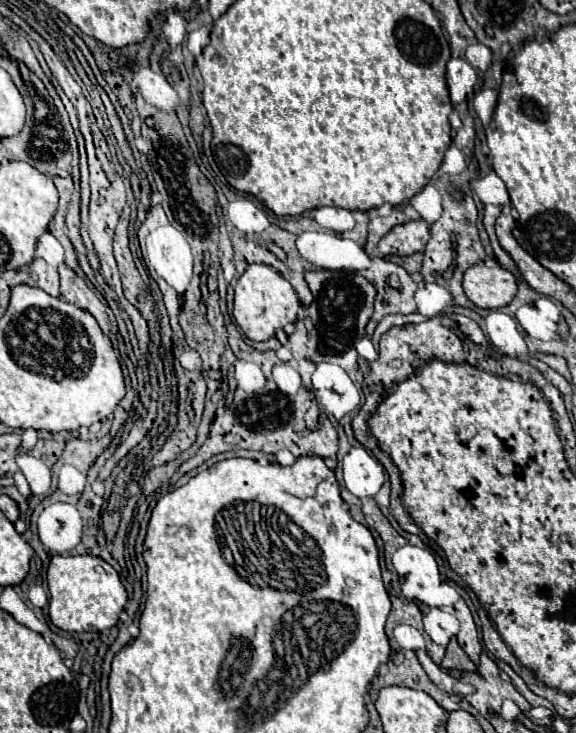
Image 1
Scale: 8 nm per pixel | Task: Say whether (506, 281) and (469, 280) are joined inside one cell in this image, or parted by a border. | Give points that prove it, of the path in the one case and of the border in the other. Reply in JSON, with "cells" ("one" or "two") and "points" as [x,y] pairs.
{"cells":"one","points":[[486,287]]}

